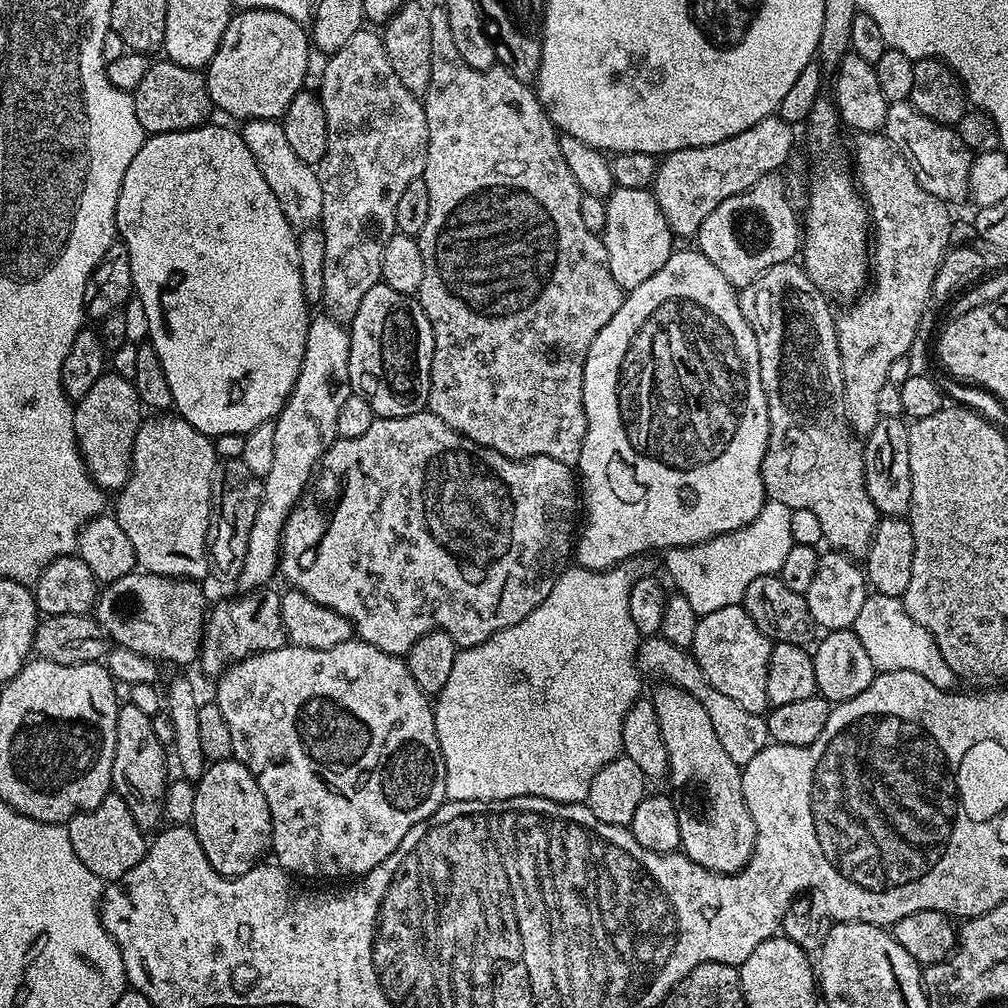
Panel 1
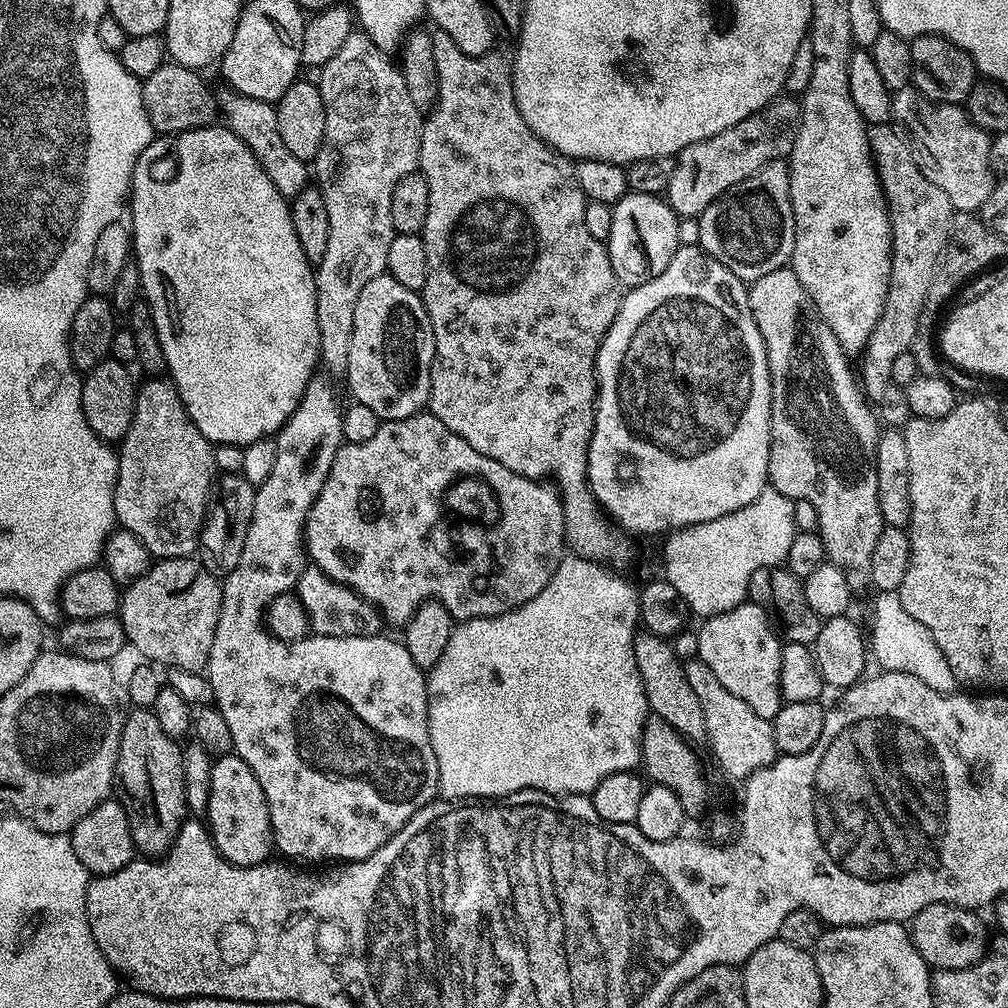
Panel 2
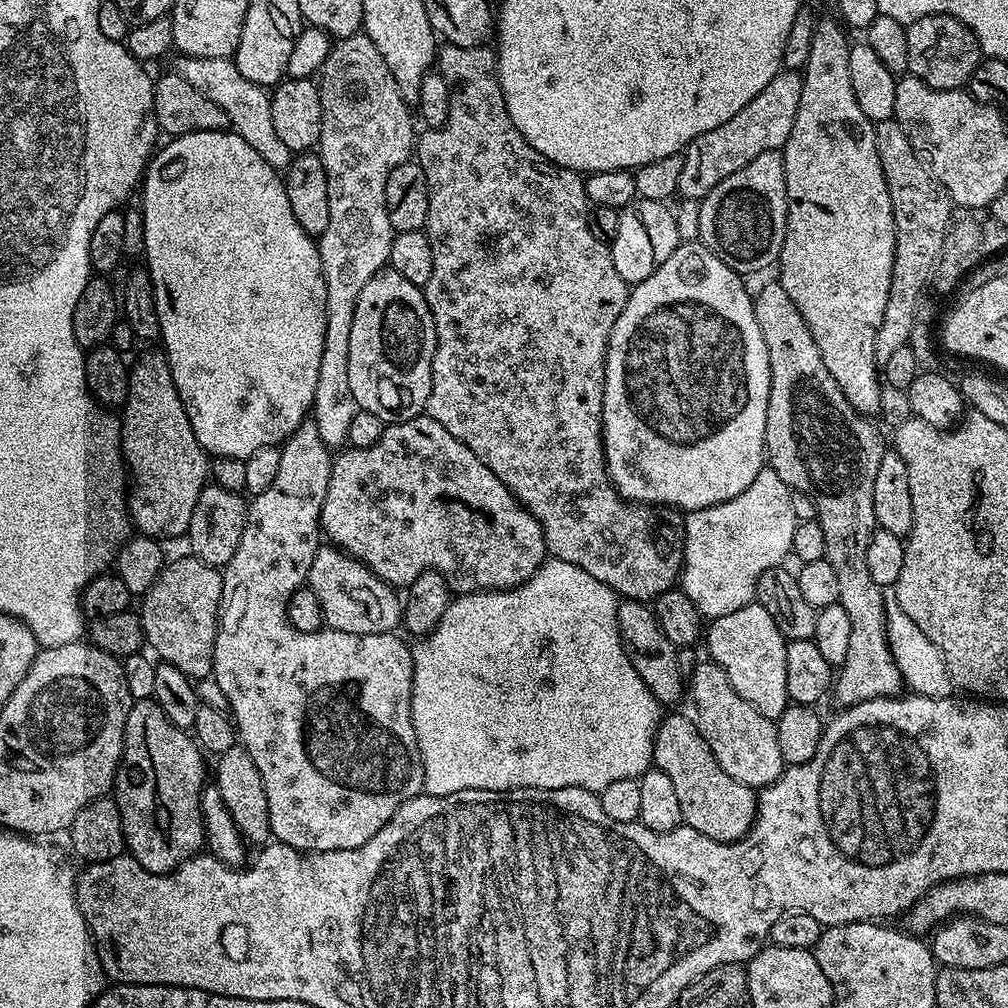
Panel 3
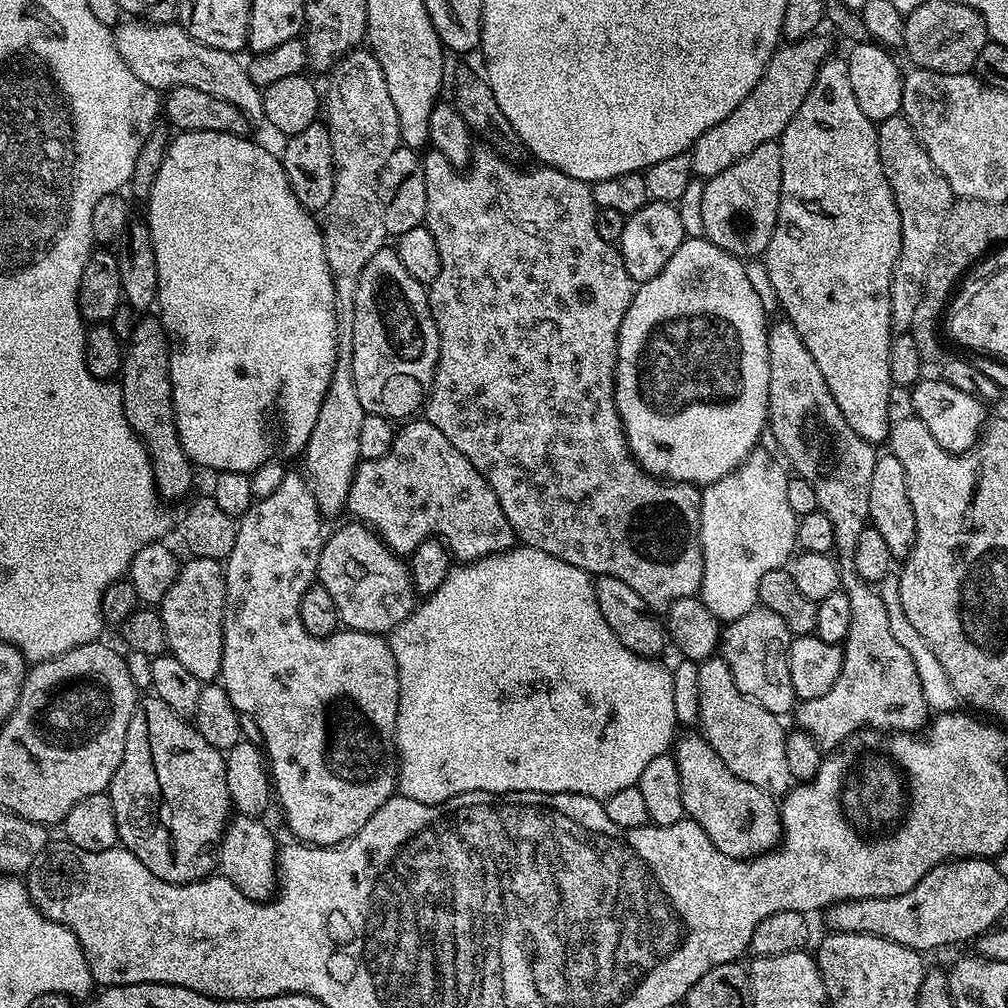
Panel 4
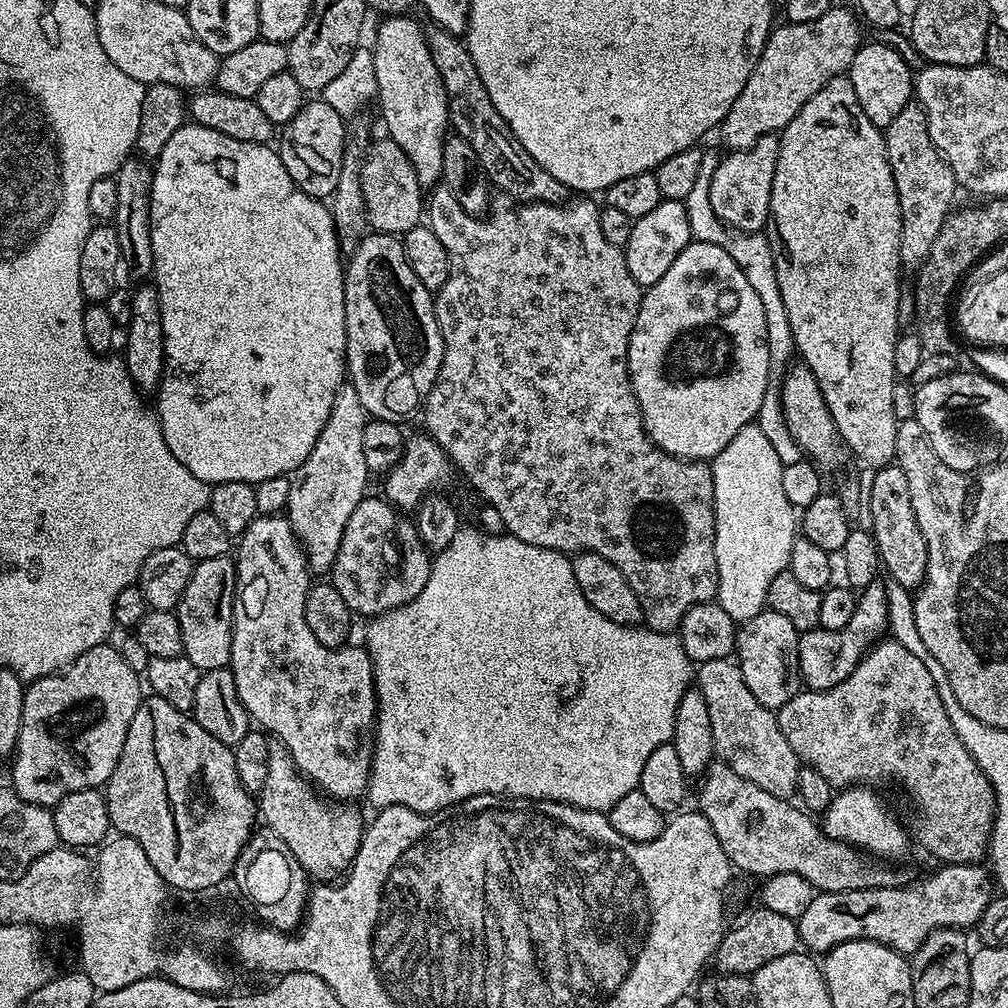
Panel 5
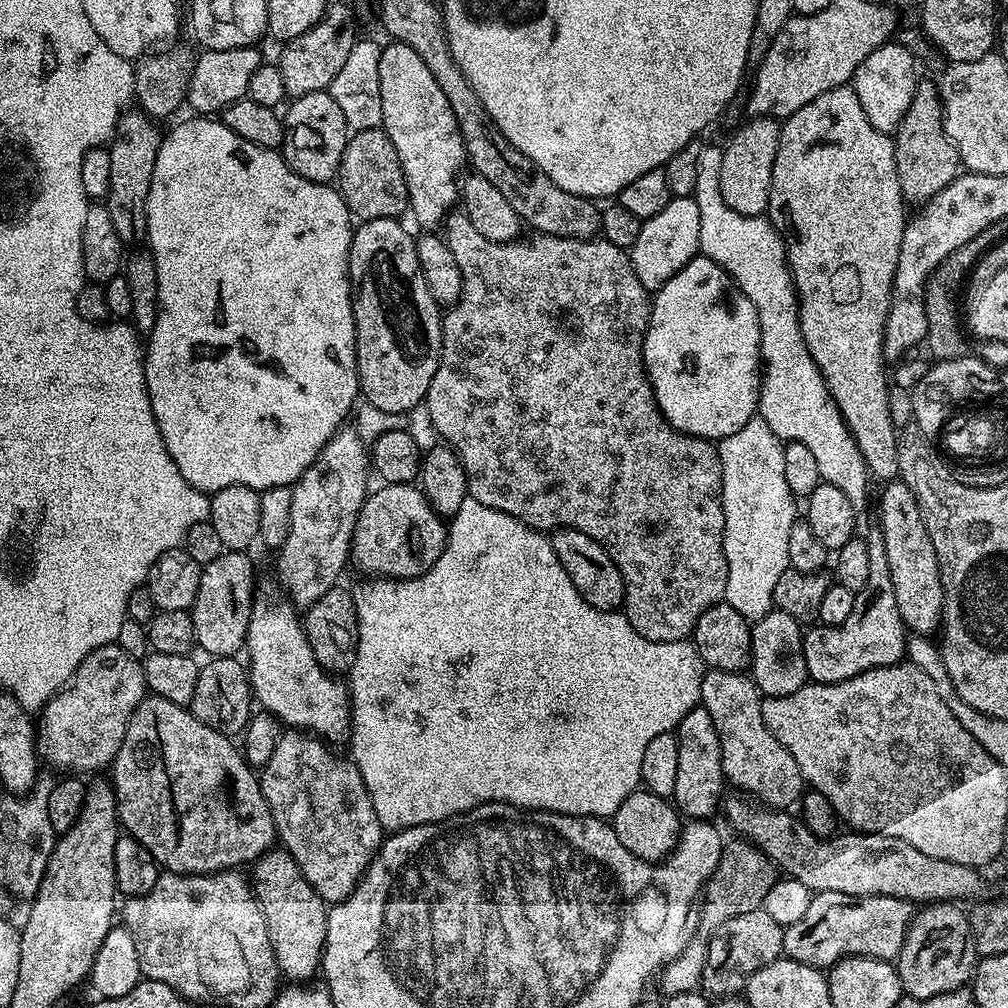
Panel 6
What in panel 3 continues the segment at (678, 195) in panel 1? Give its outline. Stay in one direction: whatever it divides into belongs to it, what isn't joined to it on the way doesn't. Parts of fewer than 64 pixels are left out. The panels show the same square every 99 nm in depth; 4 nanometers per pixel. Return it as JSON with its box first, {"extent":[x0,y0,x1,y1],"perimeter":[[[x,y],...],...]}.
{"extent":[678,70,801,201],"perimeter":[[[781,70],[774,78],[770,78],[766,90],[762,90],[754,102],[738,110],[730,122],[722,122],[722,126],[694,138],[694,142],[690,142],[682,153],[684,161],[682,178],[678,178],[679,195],[685,200],[701,201],[707,192],[718,186],[718,182],[722,182],[722,178],[730,178],[734,170],[742,170],[742,166],[758,158],[758,154],[783,149],[790,138],[790,130],[794,130],[794,118],[798,114],[801,94],[801,73]]]}

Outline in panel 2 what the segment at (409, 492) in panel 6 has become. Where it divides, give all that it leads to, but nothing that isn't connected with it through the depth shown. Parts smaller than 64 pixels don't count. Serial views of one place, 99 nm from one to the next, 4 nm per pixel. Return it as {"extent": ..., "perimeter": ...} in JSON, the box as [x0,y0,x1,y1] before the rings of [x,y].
{"extent":[295,567,382,638],"perimeter":[[[305,567],[298,578],[295,593],[300,597],[302,606],[308,615],[309,629],[315,635],[330,638],[358,638],[359,636],[381,635],[382,617],[377,608],[368,600],[363,600],[357,592],[350,590],[345,584],[334,582],[321,568]]]}

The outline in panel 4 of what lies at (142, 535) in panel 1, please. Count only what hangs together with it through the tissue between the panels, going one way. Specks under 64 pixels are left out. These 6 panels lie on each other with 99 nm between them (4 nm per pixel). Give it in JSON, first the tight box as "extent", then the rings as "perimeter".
{"extent":[118,314,194,500],"perimeter":[[[144,314],[134,326],[134,334],[126,342],[124,361],[118,373],[122,390],[122,402],[126,422],[138,439],[146,446],[154,470],[156,486],[161,497],[176,500],[192,488],[194,465],[176,433],[176,419],[172,405],[172,383],[170,382],[170,354],[168,335],[164,323],[155,315]]]}

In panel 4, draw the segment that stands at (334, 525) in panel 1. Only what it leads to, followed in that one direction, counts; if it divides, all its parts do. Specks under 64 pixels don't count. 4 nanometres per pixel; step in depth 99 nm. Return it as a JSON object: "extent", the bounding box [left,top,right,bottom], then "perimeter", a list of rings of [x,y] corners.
{"extent":[346,418,517,562],"perimeter":[[[426,418],[401,423],[390,450],[382,458],[361,460],[356,465],[346,508],[401,558],[429,538],[443,540],[449,553],[460,562],[507,552],[517,543],[516,531],[506,522],[506,514],[502,514],[502,506],[486,478]]]}

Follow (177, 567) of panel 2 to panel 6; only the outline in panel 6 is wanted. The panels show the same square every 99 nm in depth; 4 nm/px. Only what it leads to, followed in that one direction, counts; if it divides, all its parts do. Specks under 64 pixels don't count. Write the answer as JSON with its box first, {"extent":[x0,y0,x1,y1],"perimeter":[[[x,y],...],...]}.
{"extent":[192,550,256,657],"perimeter":[[[225,550],[214,562],[203,565],[200,570],[198,594],[192,607],[194,638],[199,651],[209,652],[209,657],[236,656],[248,639],[248,623],[252,613],[252,601],[256,584],[256,572],[247,551]]]}

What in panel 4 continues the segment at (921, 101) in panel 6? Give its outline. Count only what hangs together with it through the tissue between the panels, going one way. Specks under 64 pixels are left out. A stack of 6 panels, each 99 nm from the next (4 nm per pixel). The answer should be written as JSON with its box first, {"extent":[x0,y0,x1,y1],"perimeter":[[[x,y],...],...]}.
{"extent":[876,114,954,333],"perimeter":[[[903,114],[879,121],[876,129],[878,154],[884,167],[894,202],[898,206],[902,246],[890,278],[890,314],[892,326],[897,333],[909,331],[918,311],[918,302],[926,286],[926,274],[940,252],[940,239],[944,237],[944,223],[950,214],[954,197],[946,178],[930,162],[924,147],[918,142],[910,122]]]}

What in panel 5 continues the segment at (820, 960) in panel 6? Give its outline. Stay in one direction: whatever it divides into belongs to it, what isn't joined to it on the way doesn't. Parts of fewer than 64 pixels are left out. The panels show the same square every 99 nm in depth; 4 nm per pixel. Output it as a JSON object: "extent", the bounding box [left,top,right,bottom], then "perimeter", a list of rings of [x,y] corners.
{"extent":[796,864,994,954],"perimeter":[[[944,864],[932,872],[928,880],[898,888],[859,888],[849,892],[822,892],[813,895],[810,906],[796,920],[800,944],[809,953],[823,954],[835,944],[851,940],[873,940],[882,946],[890,946],[896,952],[911,954],[929,934],[939,928],[971,929],[982,918],[986,906],[994,899],[994,880],[987,867],[975,864]]]}

